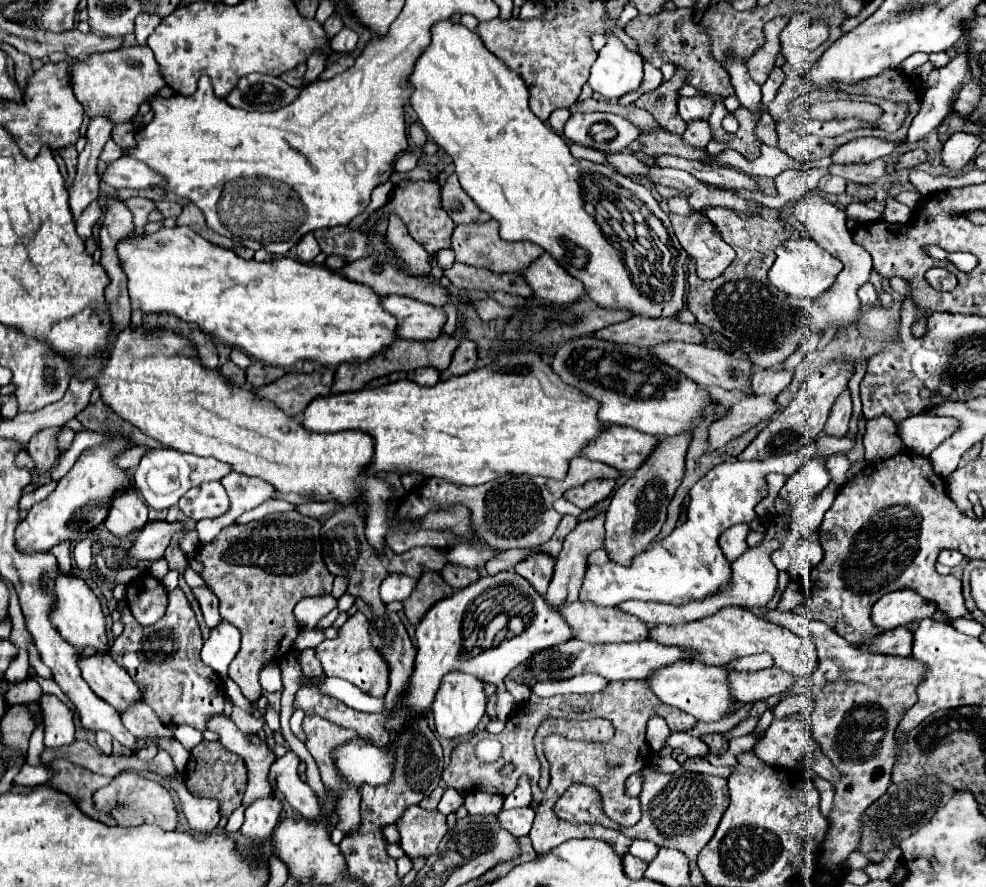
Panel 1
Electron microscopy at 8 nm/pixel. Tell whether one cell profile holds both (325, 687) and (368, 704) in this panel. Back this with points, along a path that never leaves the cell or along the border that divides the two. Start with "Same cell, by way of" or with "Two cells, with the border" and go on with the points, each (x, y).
Same cell, by way of (347, 693)

